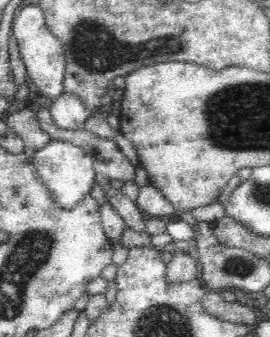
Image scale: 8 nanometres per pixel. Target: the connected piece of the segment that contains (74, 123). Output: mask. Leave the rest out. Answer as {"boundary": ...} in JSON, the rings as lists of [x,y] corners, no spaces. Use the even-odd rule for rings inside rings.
{"boundary":[[[65,91],[59,97],[48,101],[47,108],[53,122],[61,129],[78,129],[82,131],[88,118],[87,108],[84,107],[79,96]]]}

